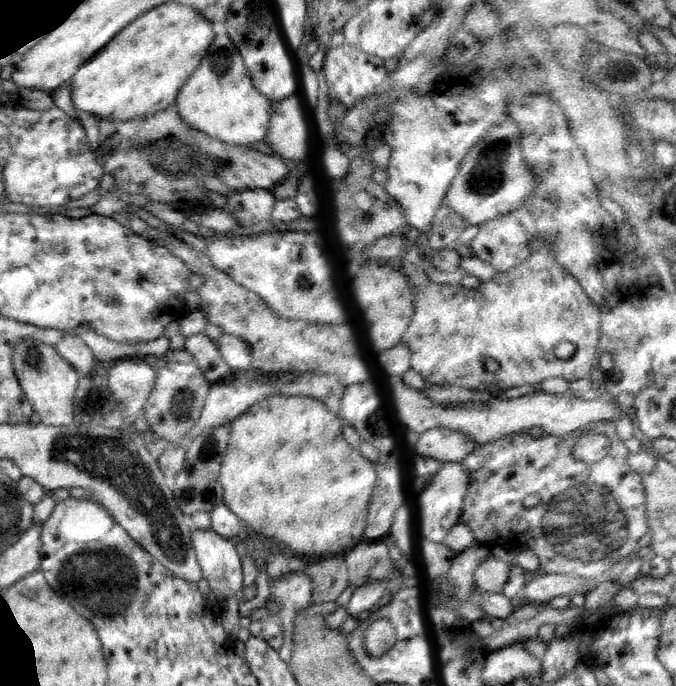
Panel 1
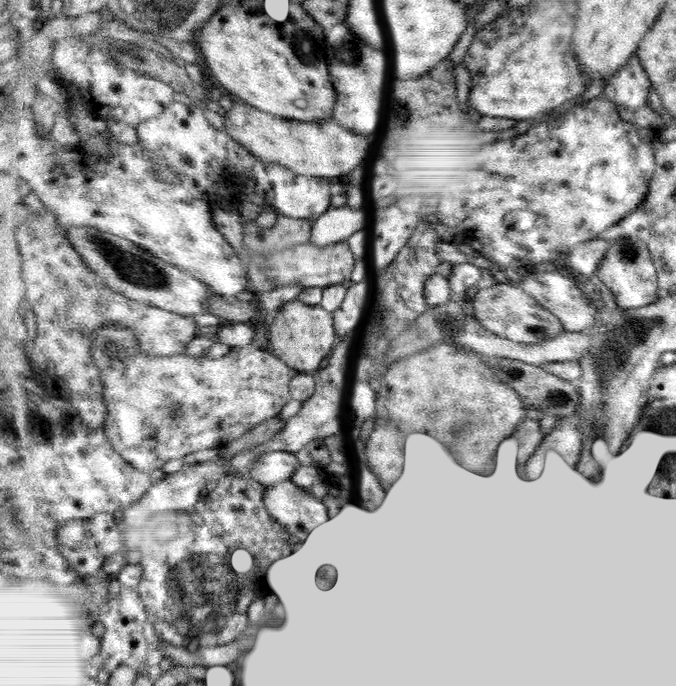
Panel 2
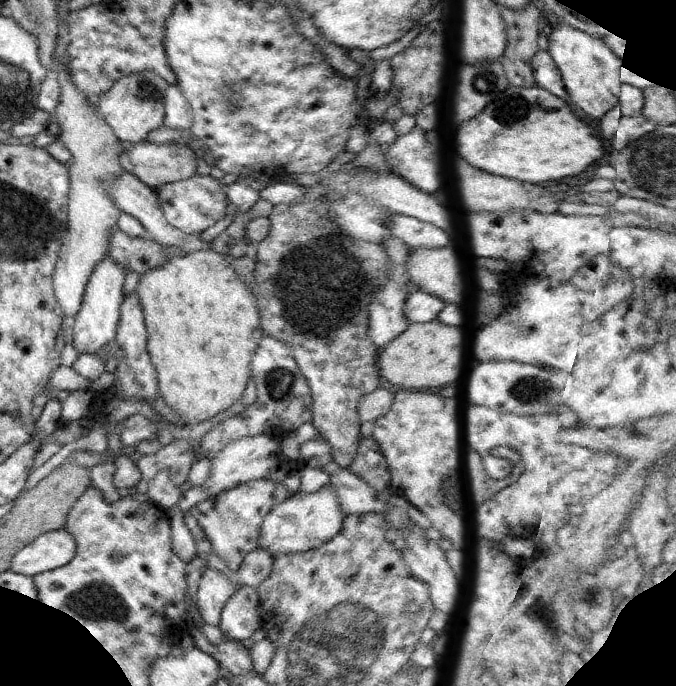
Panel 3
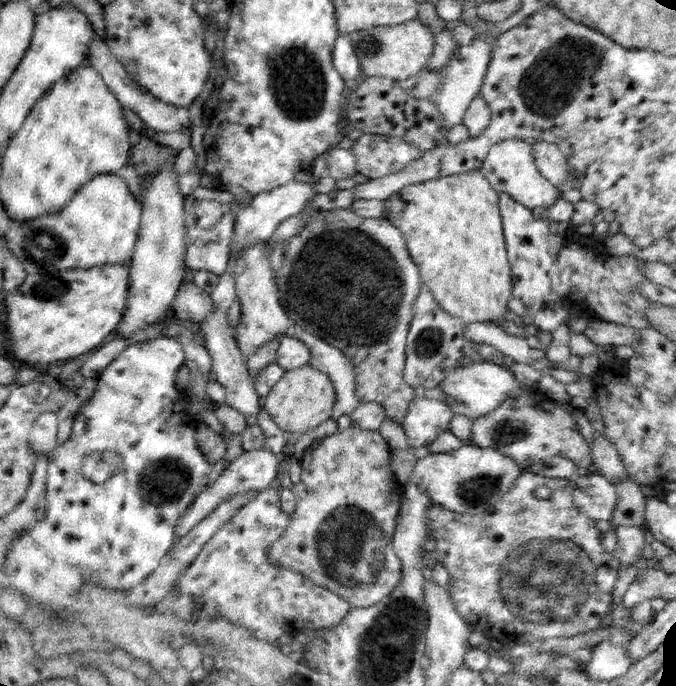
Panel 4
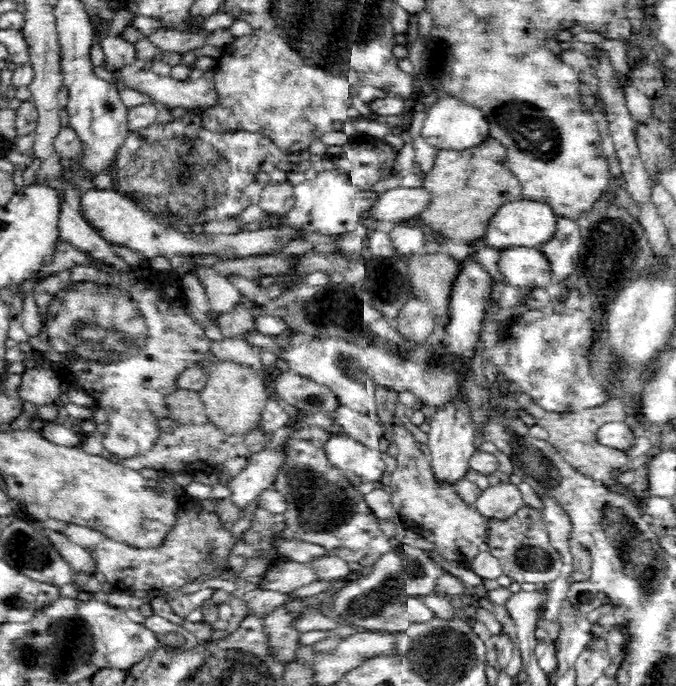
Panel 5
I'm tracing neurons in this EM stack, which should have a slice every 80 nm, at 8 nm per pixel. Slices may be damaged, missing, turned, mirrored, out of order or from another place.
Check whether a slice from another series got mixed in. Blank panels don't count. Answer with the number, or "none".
5

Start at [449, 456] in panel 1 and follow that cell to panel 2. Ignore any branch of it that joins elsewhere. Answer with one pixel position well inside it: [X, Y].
[275, 467]

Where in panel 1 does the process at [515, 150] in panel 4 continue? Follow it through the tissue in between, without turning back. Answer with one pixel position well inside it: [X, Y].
[218, 562]

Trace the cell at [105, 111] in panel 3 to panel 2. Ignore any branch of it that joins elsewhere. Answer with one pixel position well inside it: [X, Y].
[630, 274]

